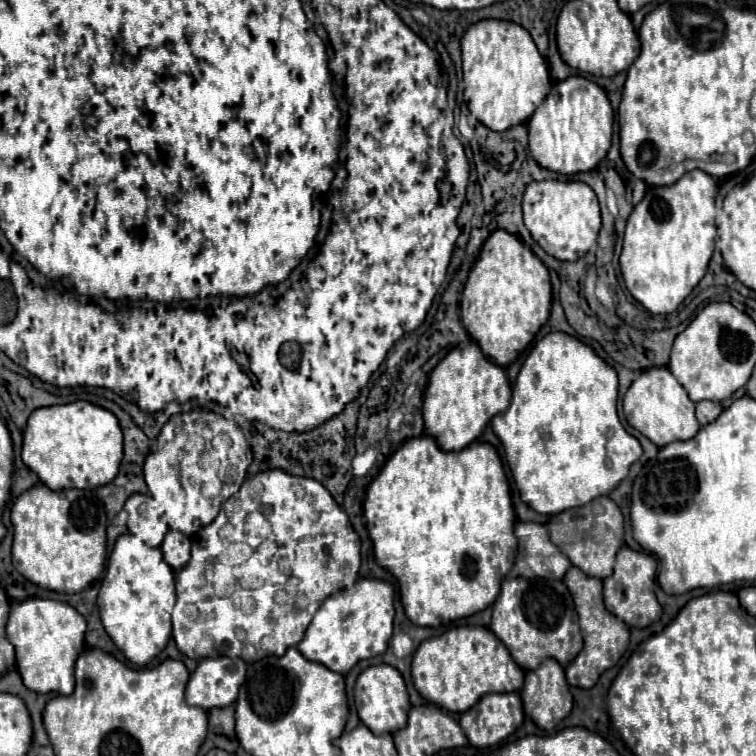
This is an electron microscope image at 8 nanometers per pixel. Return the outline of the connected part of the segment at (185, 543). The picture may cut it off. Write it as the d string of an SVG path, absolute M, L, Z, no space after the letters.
M173 529L165 535L165 539L161 543L163 557L175 571L179 571L189 561L189 549L191 549L189 537L183 533L175 533Z

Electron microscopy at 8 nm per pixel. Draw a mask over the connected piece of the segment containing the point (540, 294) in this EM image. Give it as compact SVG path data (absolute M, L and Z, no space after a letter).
M505 229L493 231L469 271L461 295L461 321L485 357L505 367L525 351L550 315L553 296L543 261Z

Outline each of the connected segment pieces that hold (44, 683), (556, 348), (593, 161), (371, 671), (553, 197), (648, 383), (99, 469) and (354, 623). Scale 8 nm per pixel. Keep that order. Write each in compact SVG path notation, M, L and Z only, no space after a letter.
M31 597L13 603L7 621L7 639L15 647L17 669L25 687L37 693L57 691L61 695L71 695L75 687L73 665L79 653L85 649L85 629L85 617L65 601Z
M553 331L553 333L547 333L541 341L535 343L535 347L531 349L529 357L525 359L519 375L517 375L517 381L513 385L513 399L511 399L511 405L507 409L507 413L501 413L497 417L491 419L491 427L495 431L495 435L501 439L503 443L503 449L505 449L505 457L507 457L507 463L509 463L509 469L515 477L515 483L517 483L517 489L521 493L521 499L535 511L539 513L545 513L545 515L555 515L555 513L561 513L565 509L571 509L571 507L581 507L585 503L589 503L591 499L595 497L601 497L601 495L607 495L609 491L613 491L621 479L627 477L629 473L629 467L633 461L637 461L643 453L641 449L641 443L637 441L637 437L629 435L625 431L625 427L621 425L619 417L617 417L617 373L611 365L607 365L587 343L579 341L577 337L571 337L563 331Z
M571 75L553 85L545 101L527 121L529 149L533 151L533 159L541 167L563 175L591 171L611 147L613 121L613 107L605 91L581 75Z
M387 663L367 667L357 677L357 683L355 683L355 705L357 705L359 719L373 733L395 733L397 729L401 729L407 723L407 713L411 709L407 687L405 687L405 681L403 681L401 673L395 667L387 665Z
M533 181L523 195L523 219L533 239L561 261L577 261L595 243L601 229L601 213L595 191L583 181Z
M651 367L639 373L623 399L623 413L627 423L649 437L657 447L673 441L691 439L699 431L699 421L695 417L695 403L689 399L685 387L673 377L667 367Z
M89 401L39 407L23 429L23 461L49 489L95 489L115 479L123 459L117 417Z
M357 579L323 601L297 649L309 661L345 675L357 661L375 657L387 649L393 633L393 615L393 585L381 579Z

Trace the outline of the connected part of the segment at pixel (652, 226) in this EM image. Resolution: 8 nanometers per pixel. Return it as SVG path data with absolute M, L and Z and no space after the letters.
M701 169L687 171L679 181L667 187L649 187L645 197L635 205L627 219L623 251L619 257L621 273L629 293L651 313L671 313L679 307L679 303L693 291L693 287L705 275L707 263L713 255L717 235L717 221L723 215L723 207L715 212L715 193L717 181L703 173Z

